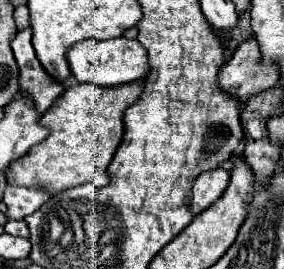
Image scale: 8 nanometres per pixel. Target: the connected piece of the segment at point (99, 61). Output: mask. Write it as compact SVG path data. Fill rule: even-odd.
M85 39L81 43L75 43L69 51L69 67L77 81L87 81L93 85L121 85L121 83L133 83L147 77L147 59L145 49L137 39Z

